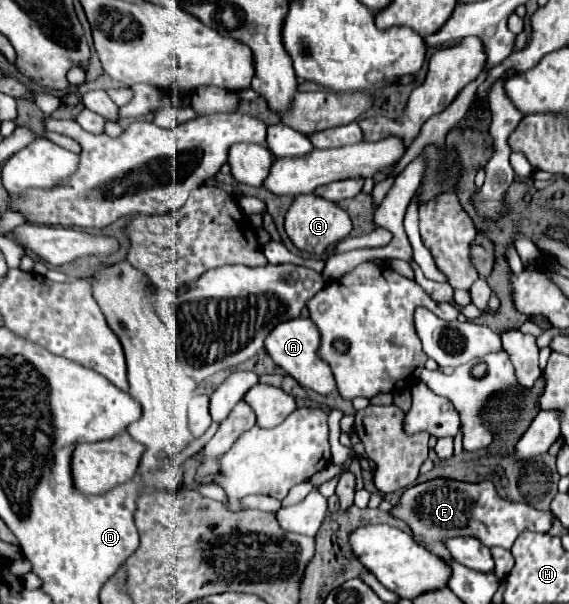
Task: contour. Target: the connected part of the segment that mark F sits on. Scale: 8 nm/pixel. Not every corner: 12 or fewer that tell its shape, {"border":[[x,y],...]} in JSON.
{"border":[[433,479],[403,491],[393,515],[435,555],[445,537],[511,549],[537,531],[531,505],[489,481]]}

